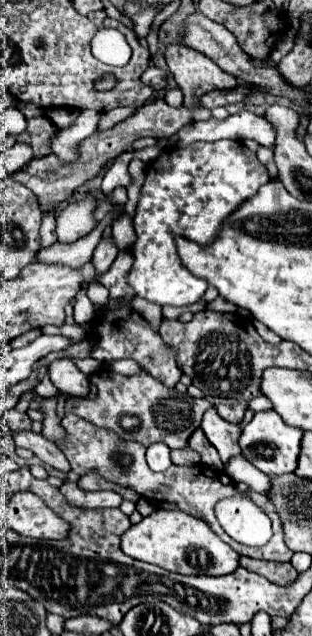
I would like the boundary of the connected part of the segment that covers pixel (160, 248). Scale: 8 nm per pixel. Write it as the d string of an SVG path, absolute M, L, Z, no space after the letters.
M221 139L215 143L203 143L195 141L193 145L183 147L167 147L153 163L147 165L147 175L141 187L141 197L137 203L137 215L135 215L135 233L137 241L133 245L135 263L129 273L129 285L135 289L137 297L149 299L159 305L193 305L203 297L207 291L207 281L191 275L191 271L181 263L177 251L175 251L175 235L181 235L189 241L195 241L201 247L209 247L217 235L221 233L225 217L235 213L241 203L251 199L261 185L269 181L269 173L265 165L259 163L257 155L249 151L241 141Z

